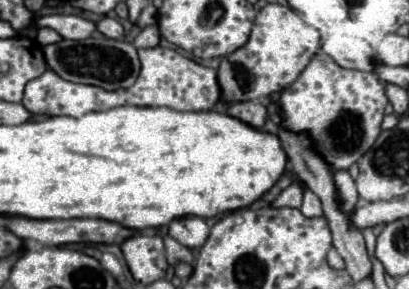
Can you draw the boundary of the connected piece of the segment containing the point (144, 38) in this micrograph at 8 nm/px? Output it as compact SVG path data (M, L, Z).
M147 26L143 28L137 38L133 40L133 46L139 50L139 48L151 48L151 46L157 46L159 44L159 30L157 26Z

